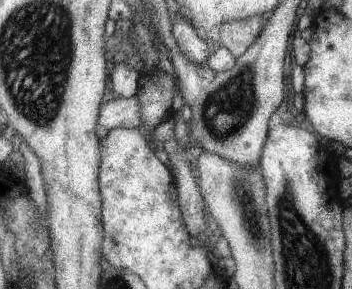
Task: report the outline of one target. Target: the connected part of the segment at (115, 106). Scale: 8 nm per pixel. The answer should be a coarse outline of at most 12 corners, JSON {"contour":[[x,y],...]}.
{"contour":[[139,95],[115,97],[102,107],[109,130],[142,125]]}

